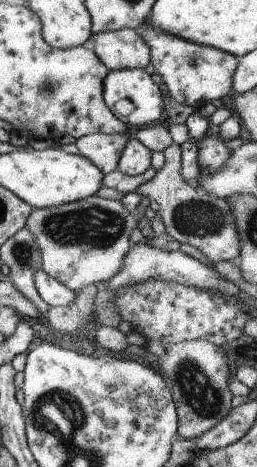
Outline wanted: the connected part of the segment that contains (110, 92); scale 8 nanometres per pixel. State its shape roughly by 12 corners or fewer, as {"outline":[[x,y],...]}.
{"outline":[[143,69],[109,70],[102,98],[134,129],[162,122],[157,84]]}

